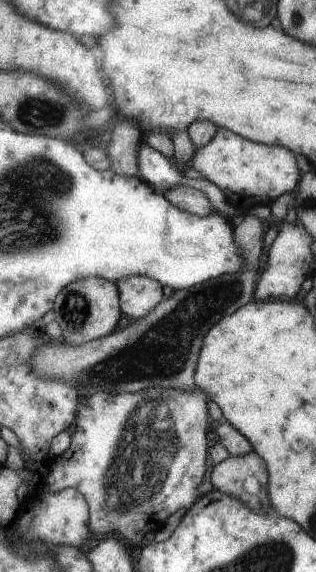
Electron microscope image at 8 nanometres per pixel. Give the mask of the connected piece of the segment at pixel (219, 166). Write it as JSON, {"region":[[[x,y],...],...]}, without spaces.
{"region":[[[216,129],[214,137],[195,150],[188,166],[216,185],[228,203],[242,212],[253,206],[270,205],[282,193],[294,193],[300,177],[292,151],[242,139],[228,129]]]}

